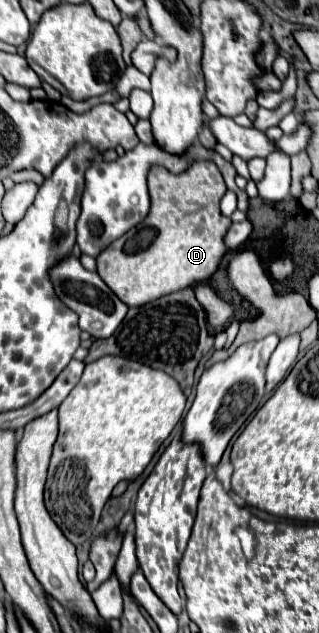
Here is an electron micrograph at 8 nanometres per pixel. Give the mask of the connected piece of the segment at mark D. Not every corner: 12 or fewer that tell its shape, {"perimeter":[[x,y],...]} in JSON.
{"perimeter":[[215,163],[151,167],[151,209],[97,257],[129,307],[209,281],[227,253]]}

